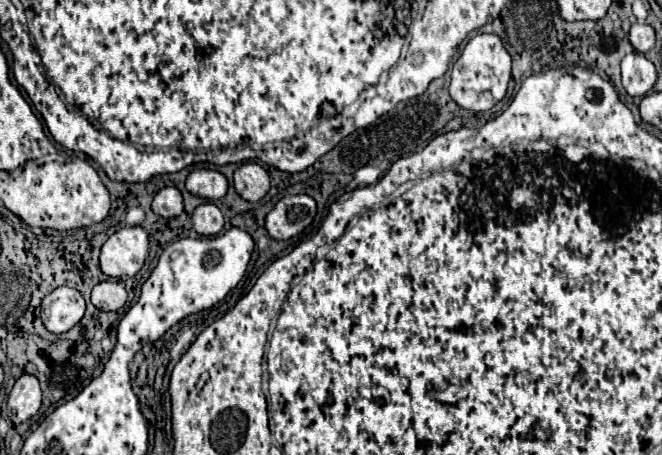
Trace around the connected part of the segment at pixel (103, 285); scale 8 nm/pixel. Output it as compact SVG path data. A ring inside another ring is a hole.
M107 280L107 282L99 282L93 288L91 294L91 302L99 308L99 310L119 310L125 302L127 302L127 290L121 282L117 280Z

